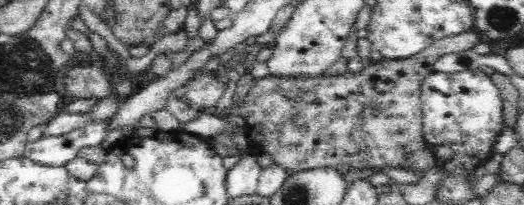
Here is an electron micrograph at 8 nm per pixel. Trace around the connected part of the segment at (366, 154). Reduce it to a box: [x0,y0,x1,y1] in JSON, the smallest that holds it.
[223,29,488,175]

